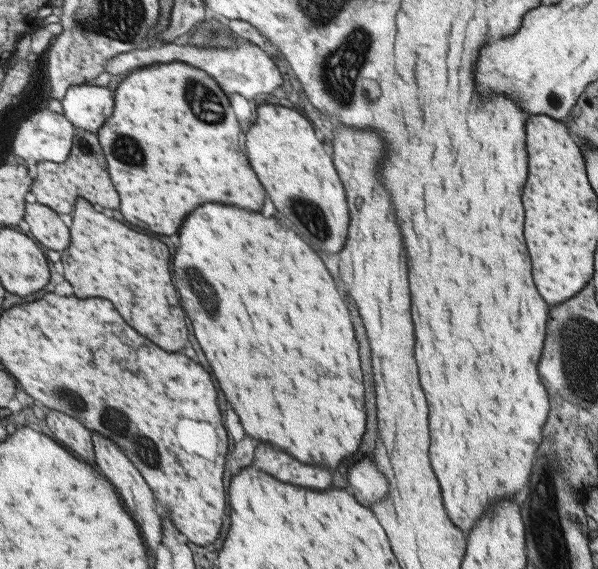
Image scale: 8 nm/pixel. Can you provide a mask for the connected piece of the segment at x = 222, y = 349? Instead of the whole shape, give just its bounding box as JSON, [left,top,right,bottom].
[175,204,365,468]

